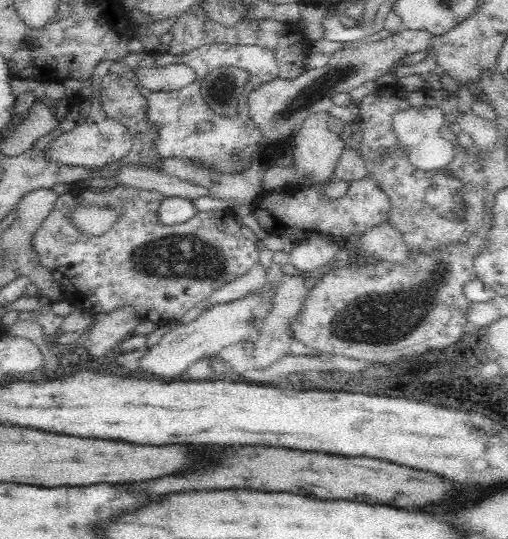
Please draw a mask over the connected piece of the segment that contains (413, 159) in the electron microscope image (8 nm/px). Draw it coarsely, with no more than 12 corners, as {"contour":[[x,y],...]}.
{"contour":[[425,104],[397,111],[392,130],[412,166],[441,170],[454,145],[448,121]]}

